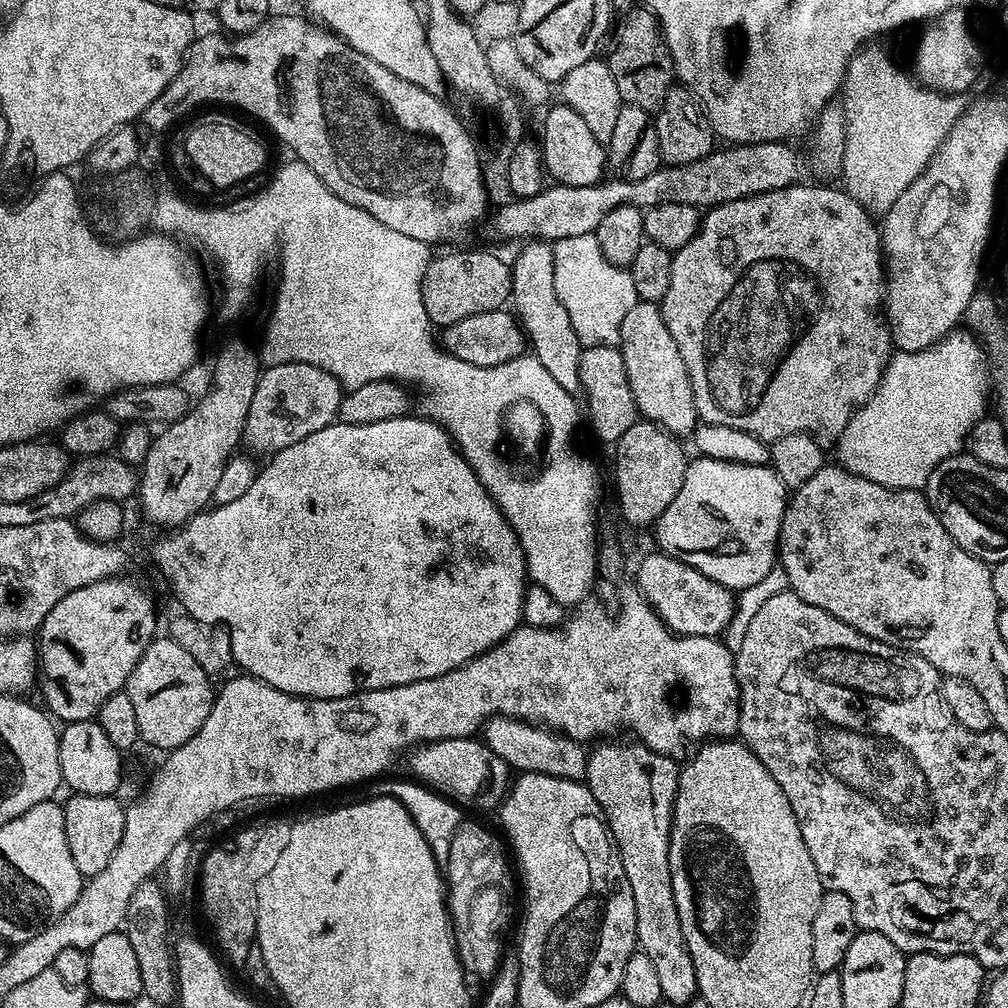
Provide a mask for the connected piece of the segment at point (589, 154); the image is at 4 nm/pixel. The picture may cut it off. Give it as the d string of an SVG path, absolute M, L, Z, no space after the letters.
M563 102L554 104L544 112L549 111L545 114L544 125L540 128L538 149L543 171L549 177L552 175L551 179L555 183L566 186L590 186L601 183L606 172L605 149L592 137L590 130L578 119L574 110L570 110Z

